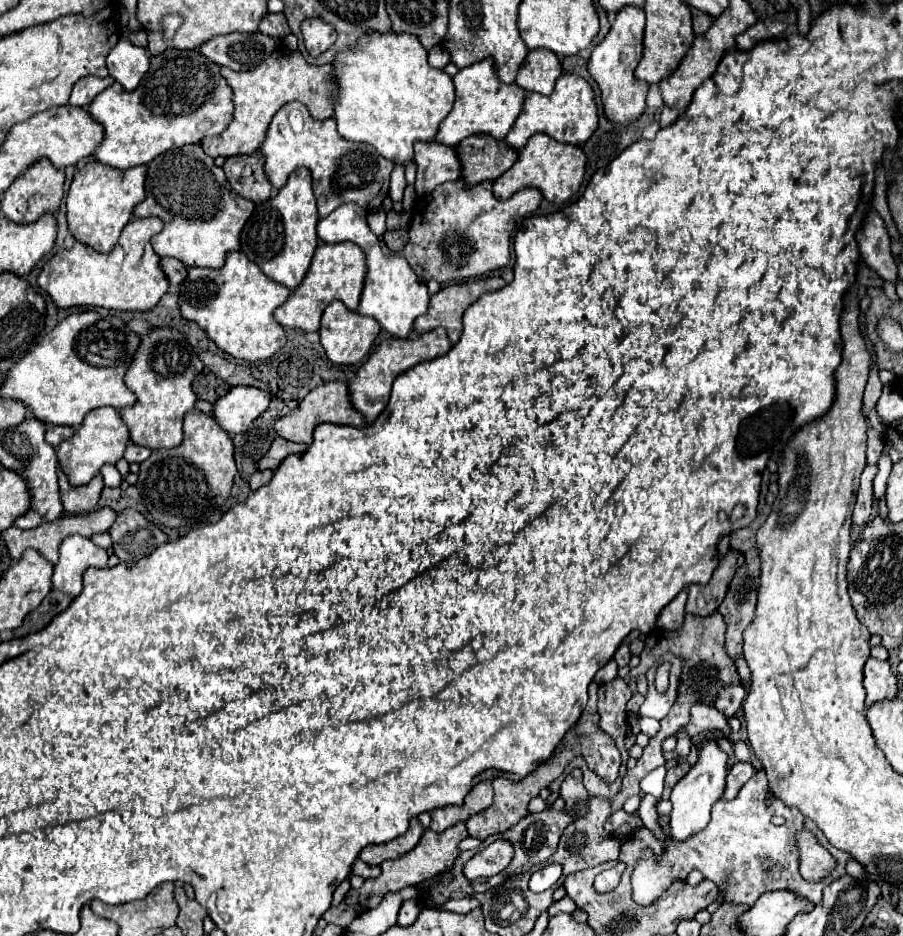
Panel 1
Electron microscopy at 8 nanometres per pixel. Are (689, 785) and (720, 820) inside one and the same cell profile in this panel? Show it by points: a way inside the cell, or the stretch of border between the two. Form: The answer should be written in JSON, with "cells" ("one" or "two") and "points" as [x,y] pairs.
{"cells":"two","points":[[670,815],[671,834],[674,835],[675,840],[683,841],[707,827],[711,808],[717,800],[721,799]]}

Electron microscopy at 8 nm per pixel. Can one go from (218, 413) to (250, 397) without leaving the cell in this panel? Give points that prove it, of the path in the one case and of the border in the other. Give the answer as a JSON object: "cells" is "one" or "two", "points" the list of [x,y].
{"cells":"one","points":[[245,405]]}

